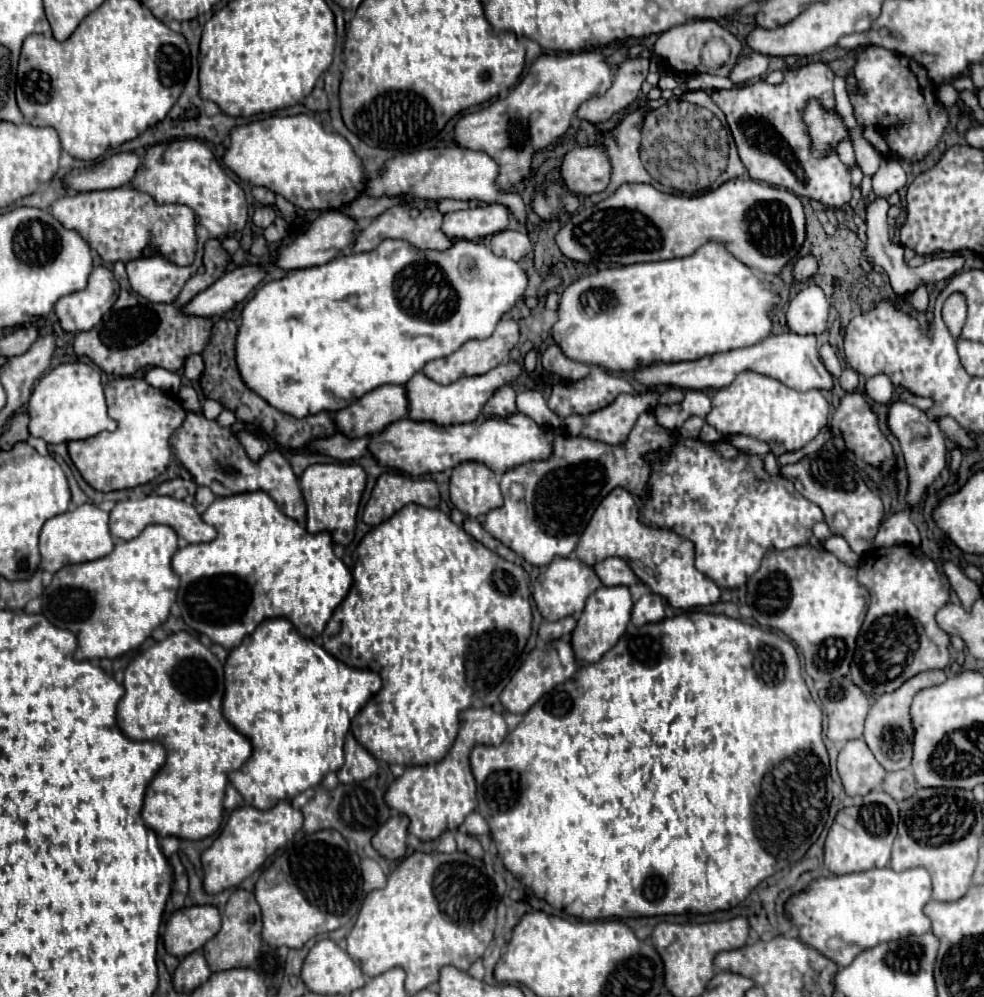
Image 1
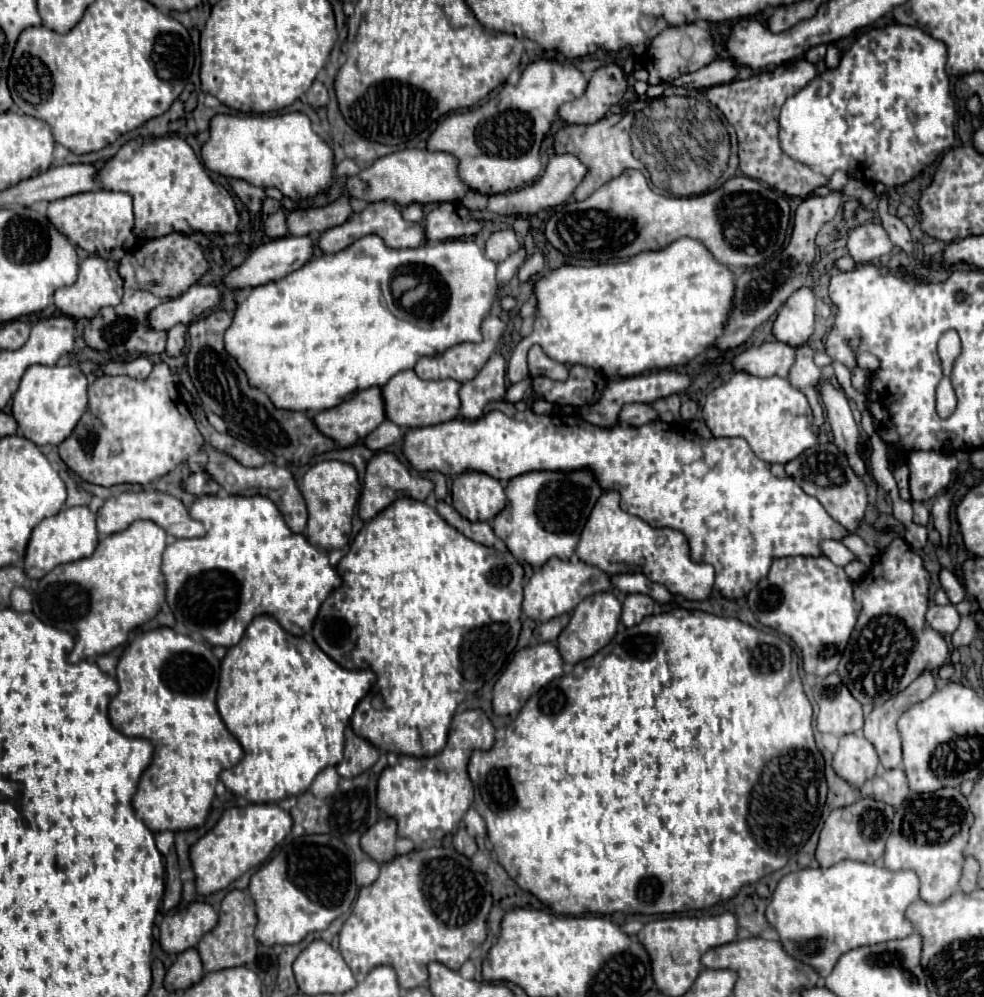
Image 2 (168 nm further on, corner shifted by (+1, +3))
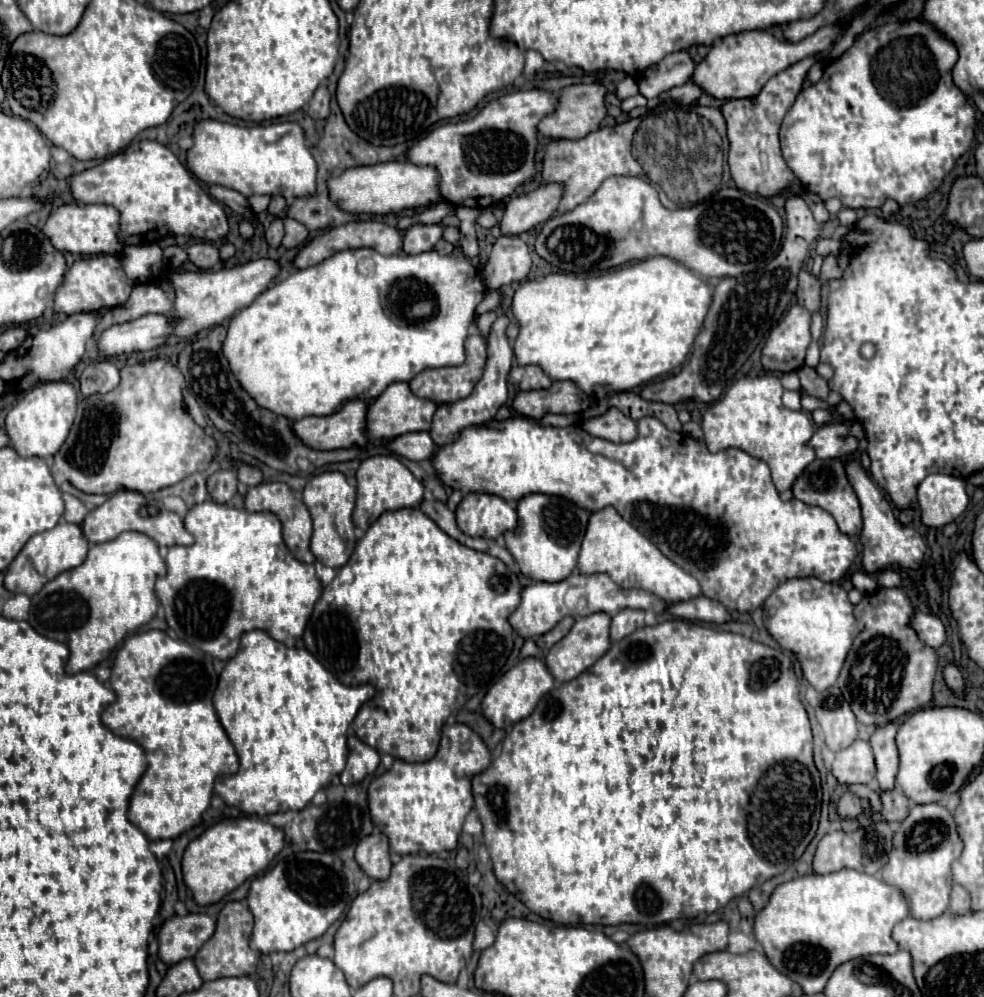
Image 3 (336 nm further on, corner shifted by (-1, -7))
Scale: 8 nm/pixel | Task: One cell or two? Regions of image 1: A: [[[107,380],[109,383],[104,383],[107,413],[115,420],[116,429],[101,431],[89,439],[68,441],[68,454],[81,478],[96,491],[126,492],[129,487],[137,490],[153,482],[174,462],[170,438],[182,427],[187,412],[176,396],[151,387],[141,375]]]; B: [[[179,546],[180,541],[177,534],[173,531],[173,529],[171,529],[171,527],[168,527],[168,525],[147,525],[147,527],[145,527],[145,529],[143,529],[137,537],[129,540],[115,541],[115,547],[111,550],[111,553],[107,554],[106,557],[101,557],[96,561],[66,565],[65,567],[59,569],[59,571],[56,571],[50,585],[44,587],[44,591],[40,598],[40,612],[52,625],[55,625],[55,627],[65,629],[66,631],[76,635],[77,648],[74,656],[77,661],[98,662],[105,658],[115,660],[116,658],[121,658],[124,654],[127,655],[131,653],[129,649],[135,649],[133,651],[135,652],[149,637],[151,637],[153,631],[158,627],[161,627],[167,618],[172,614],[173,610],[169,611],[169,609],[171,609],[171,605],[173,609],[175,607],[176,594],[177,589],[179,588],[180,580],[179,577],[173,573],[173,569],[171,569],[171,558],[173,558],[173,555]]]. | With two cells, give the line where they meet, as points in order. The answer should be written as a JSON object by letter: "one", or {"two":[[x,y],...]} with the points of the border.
{"A":"one","B":"one"}

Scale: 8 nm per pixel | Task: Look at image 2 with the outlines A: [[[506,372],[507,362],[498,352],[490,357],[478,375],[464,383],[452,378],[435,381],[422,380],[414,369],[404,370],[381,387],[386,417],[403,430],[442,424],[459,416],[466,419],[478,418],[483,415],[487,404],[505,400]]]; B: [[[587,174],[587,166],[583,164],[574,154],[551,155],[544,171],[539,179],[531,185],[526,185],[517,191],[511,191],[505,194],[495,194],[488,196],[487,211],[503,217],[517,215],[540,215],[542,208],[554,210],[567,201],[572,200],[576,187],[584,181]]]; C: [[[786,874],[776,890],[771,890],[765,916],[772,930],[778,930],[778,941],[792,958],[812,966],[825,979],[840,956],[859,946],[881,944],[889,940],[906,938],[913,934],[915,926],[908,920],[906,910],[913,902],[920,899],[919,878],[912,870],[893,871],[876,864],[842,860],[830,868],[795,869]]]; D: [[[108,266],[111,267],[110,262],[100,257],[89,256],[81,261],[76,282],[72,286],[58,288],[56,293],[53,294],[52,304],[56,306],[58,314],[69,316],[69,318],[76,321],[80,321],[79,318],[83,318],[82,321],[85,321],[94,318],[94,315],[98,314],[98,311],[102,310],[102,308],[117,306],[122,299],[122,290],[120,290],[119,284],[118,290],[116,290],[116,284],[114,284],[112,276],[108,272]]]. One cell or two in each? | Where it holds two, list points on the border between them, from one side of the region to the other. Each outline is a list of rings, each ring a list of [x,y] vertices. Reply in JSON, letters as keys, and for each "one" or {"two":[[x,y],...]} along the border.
{"A":{"two":[[462,383],[458,390],[461,403],[460,415]]},"B":"one","C":"one","D":"one"}

